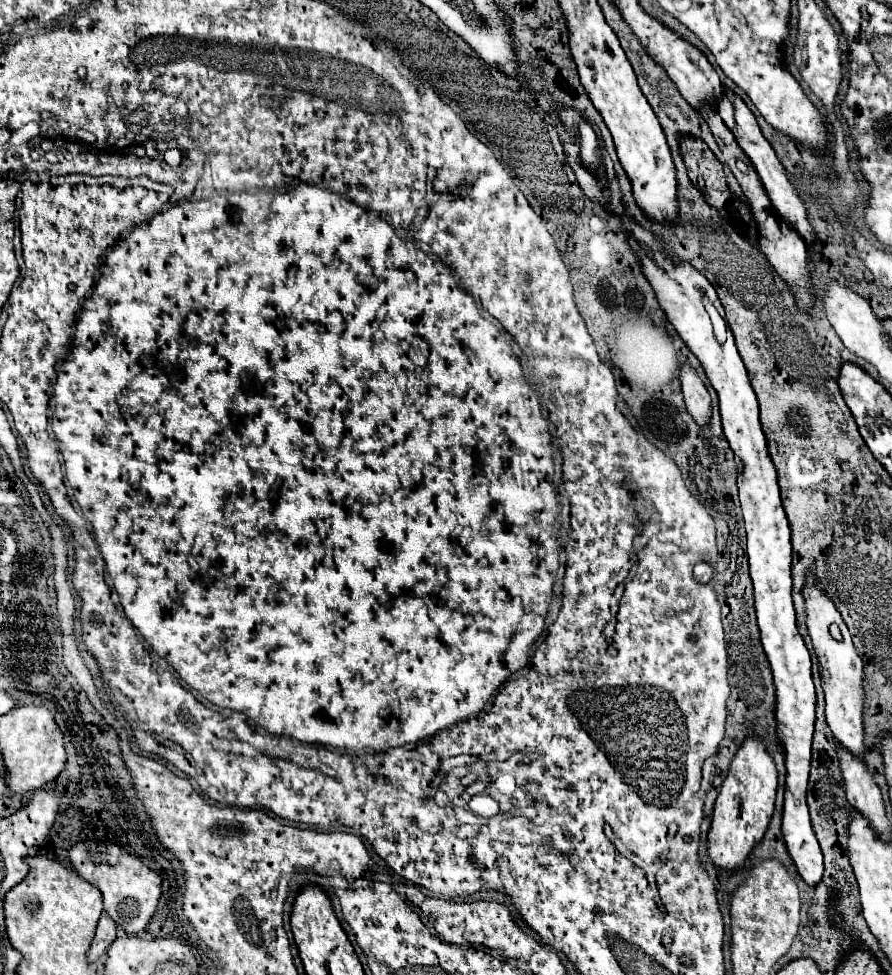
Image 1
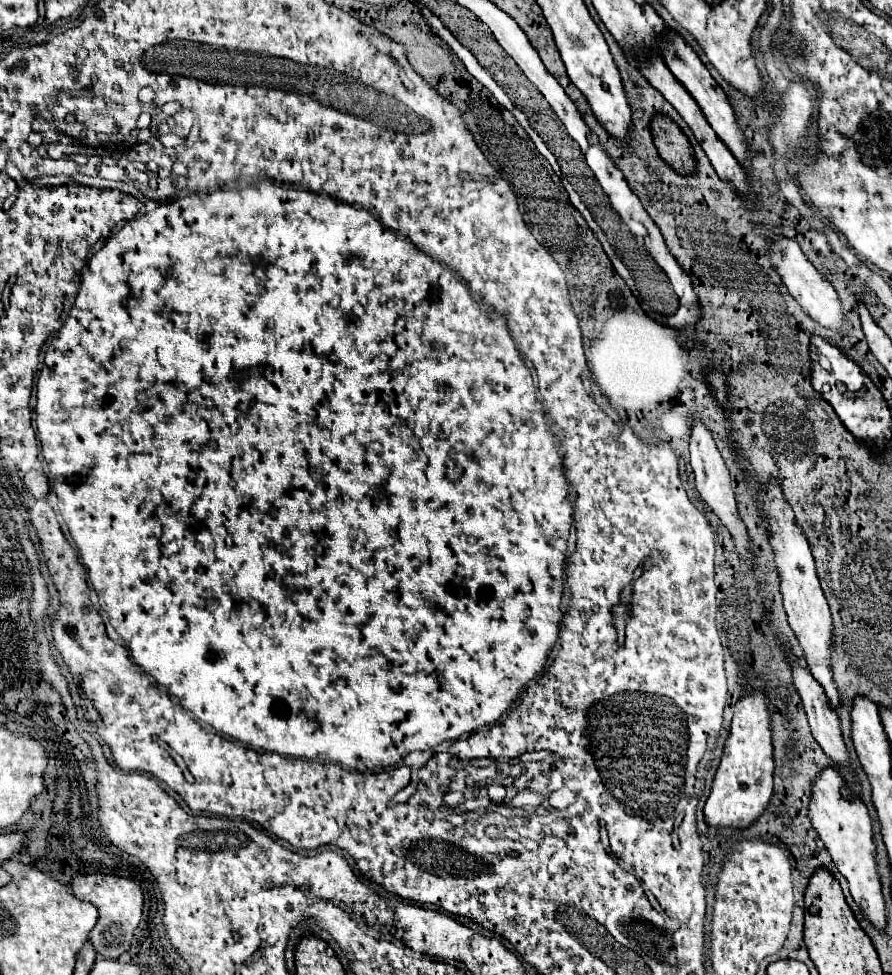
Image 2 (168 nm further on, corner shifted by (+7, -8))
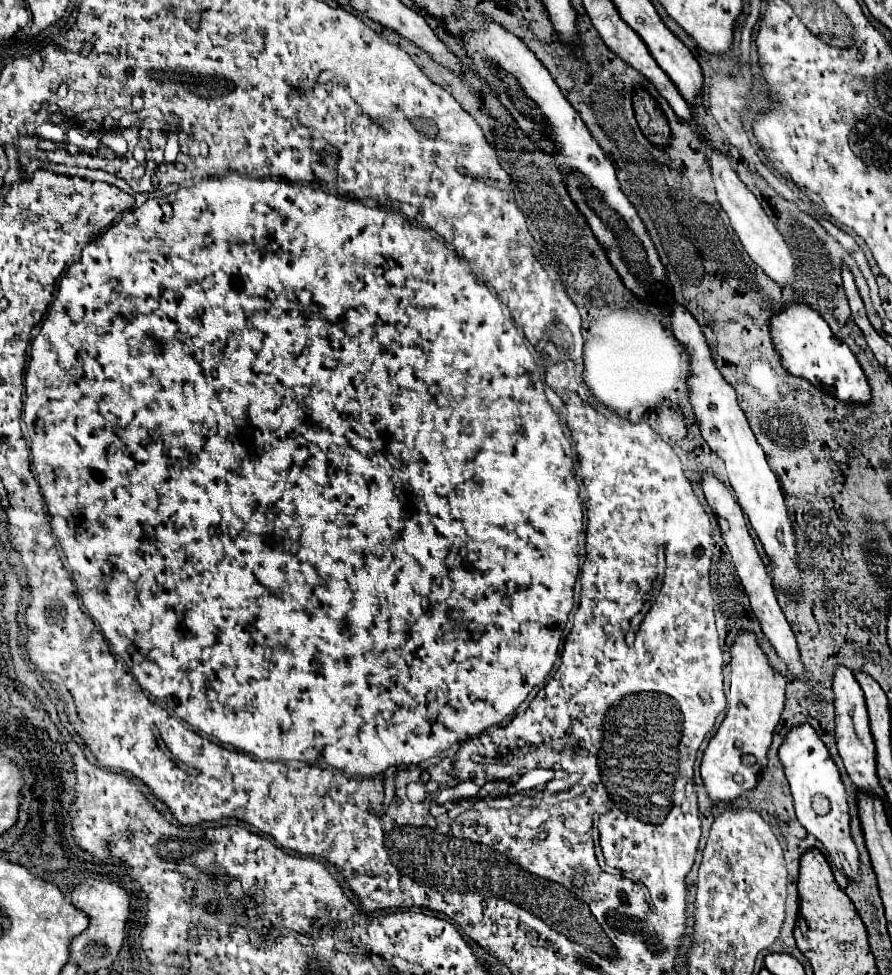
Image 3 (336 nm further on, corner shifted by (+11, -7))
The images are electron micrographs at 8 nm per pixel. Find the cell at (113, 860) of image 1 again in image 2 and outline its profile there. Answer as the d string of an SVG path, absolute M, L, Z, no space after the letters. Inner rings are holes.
M79 873L71 881L71 889L77 899L89 901L99 909L99 921L89 935L89 941L95 945L97 955L107 957L107 959L117 959L119 955L123 955L129 949L133 931L137 929L143 917L141 887L129 877L117 877L117 875L107 875L107 873Z

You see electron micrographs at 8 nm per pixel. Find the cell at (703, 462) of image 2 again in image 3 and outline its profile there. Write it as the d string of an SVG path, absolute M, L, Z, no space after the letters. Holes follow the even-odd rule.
M705 476L703 482L701 482L701 486L703 486L703 492L705 492L705 498L707 498L709 508L711 508L711 512L713 512L715 518L717 518L717 524L719 524L721 534L723 534L723 538L725 538L725 544L727 544L731 556L733 556L737 574L739 574L739 578L741 578L741 582L743 582L743 586L745 586L745 590L747 590L747 596L749 596L749 600L751 600L751 608L753 608L753 612L757 614L757 618L759 618L759 622L761 622L763 634L771 640L771 644L775 646L777 654L787 662L789 672L791 672L793 676L801 678L805 672L803 672L803 664L801 664L801 658L799 658L799 650L797 650L795 636L793 636L793 632L791 632L791 628L789 628L789 622L787 622L785 616L783 616L781 606L777 604L773 580L771 580L771 576L767 574L767 570L765 570L765 566L763 566L763 560L761 560L761 556L757 554L755 544L753 544L753 540L751 540L749 532L747 532L745 516L743 516L741 506L739 506L737 500L733 498L731 490L729 490L721 480L717 480L715 476Z

